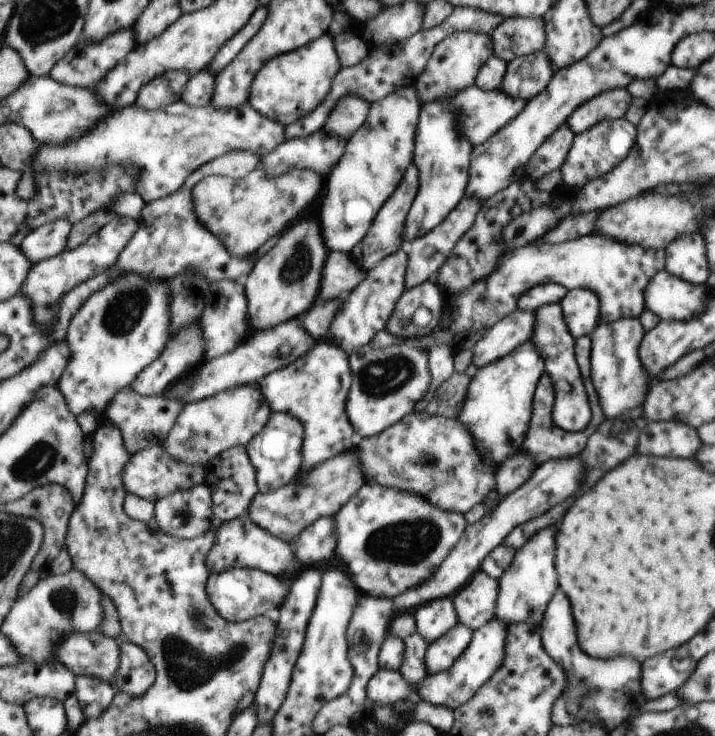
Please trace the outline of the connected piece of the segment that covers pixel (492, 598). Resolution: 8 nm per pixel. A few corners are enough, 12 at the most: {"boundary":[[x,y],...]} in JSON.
{"boundary":[[481,570],[452,595],[459,623],[491,621],[499,582]]}

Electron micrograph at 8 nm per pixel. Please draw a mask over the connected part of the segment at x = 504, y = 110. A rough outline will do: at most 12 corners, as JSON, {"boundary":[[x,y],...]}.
{"boundary":[[476,84],[448,99],[460,134],[477,146],[525,108]]}

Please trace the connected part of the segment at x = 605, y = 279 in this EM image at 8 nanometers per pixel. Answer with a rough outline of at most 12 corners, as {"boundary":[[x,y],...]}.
{"boundary":[[601,236],[509,250],[440,328],[470,351],[534,286],[595,292],[597,325],[643,312],[664,250]]}

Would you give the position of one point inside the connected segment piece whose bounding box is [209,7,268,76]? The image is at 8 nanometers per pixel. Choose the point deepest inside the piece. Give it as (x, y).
(230, 50)

